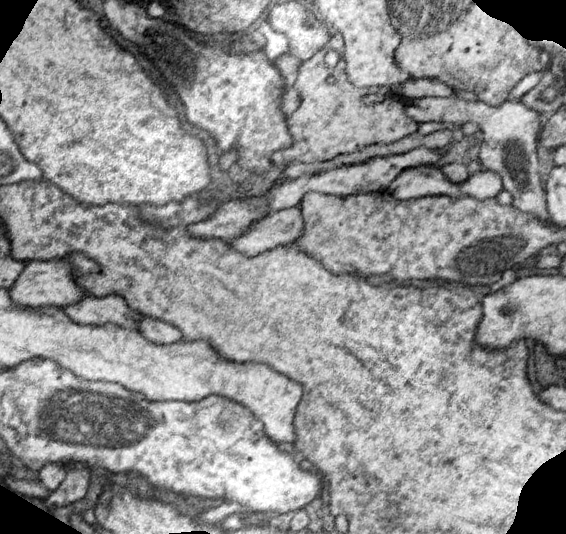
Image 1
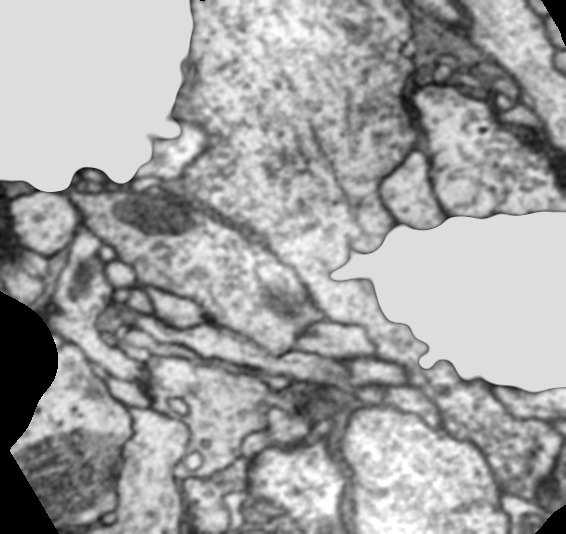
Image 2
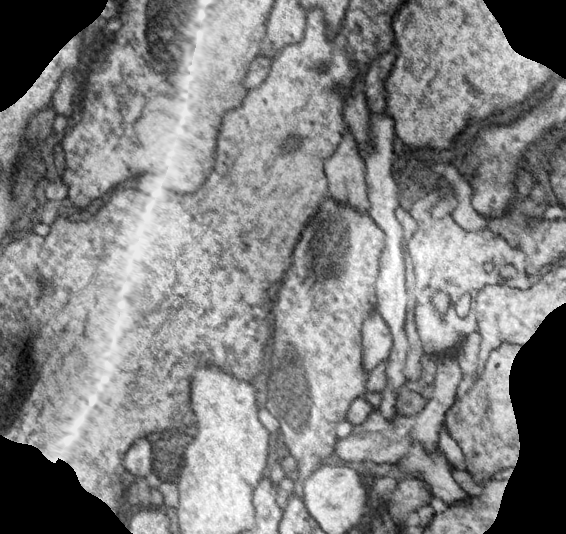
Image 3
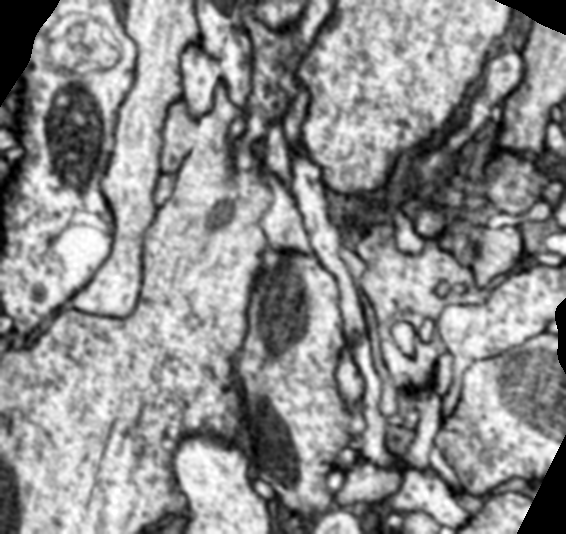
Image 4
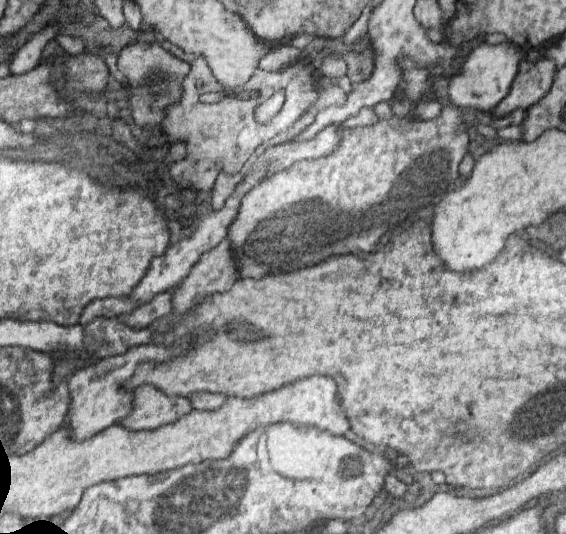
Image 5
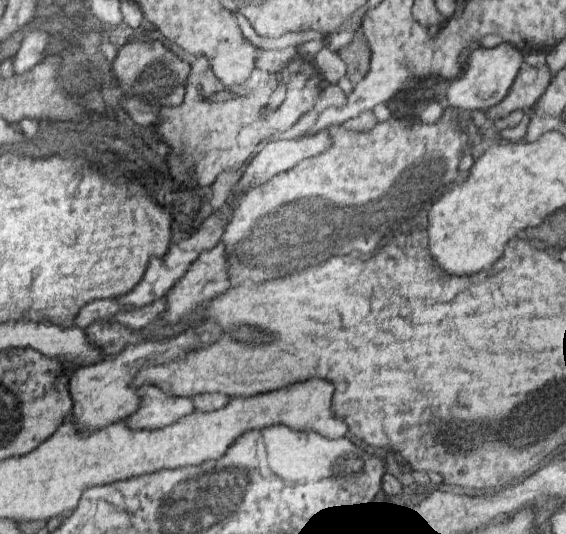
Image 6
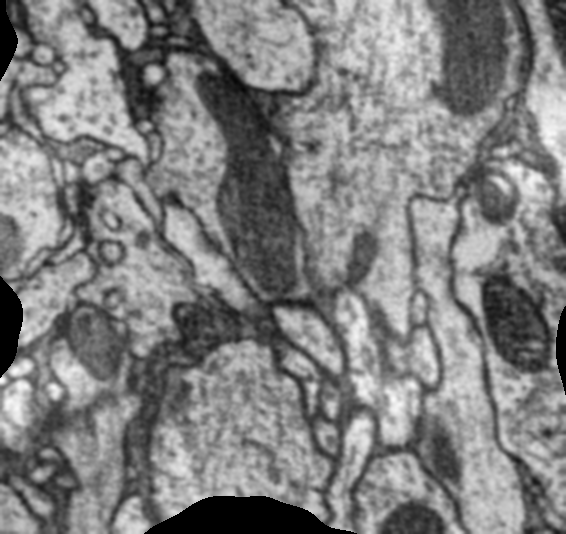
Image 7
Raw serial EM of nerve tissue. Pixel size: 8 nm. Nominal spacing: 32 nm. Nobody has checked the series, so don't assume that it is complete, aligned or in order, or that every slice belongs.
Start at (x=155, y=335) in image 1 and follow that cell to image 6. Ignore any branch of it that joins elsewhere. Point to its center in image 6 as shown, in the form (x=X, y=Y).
(x=207, y=402)

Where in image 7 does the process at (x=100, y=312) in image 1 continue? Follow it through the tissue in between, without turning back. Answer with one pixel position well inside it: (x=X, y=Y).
(x=419, y=357)

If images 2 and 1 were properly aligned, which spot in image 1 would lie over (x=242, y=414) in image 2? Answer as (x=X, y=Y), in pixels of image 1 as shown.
(x=309, y=124)

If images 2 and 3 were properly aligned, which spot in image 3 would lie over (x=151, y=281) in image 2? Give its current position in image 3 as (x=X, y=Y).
(x=356, y=378)

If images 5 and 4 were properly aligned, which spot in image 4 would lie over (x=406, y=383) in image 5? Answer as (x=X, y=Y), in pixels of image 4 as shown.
(x=89, y=378)

